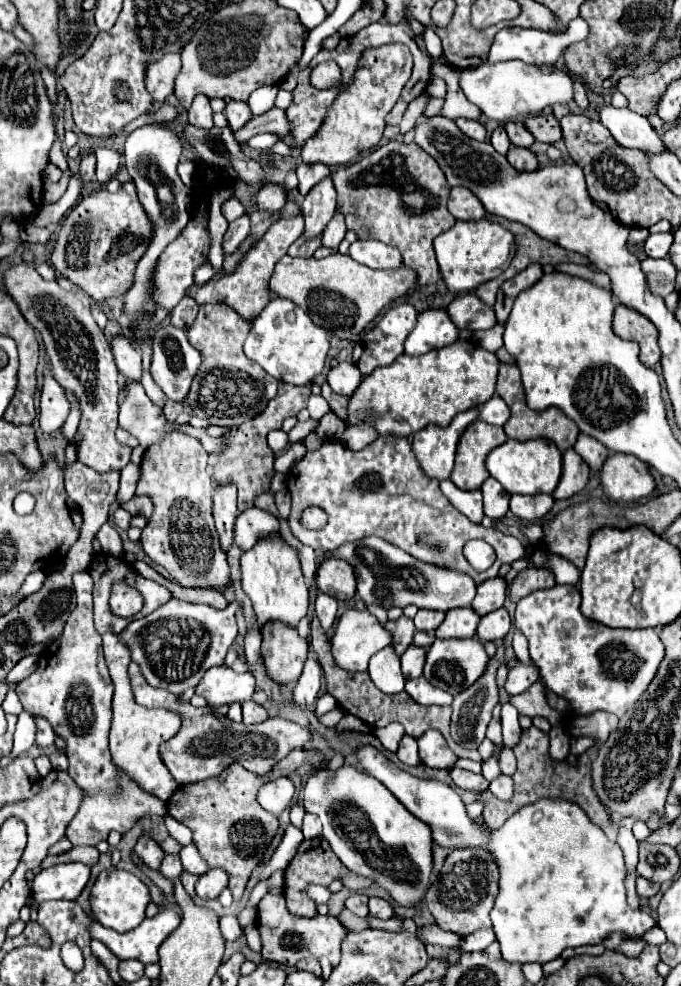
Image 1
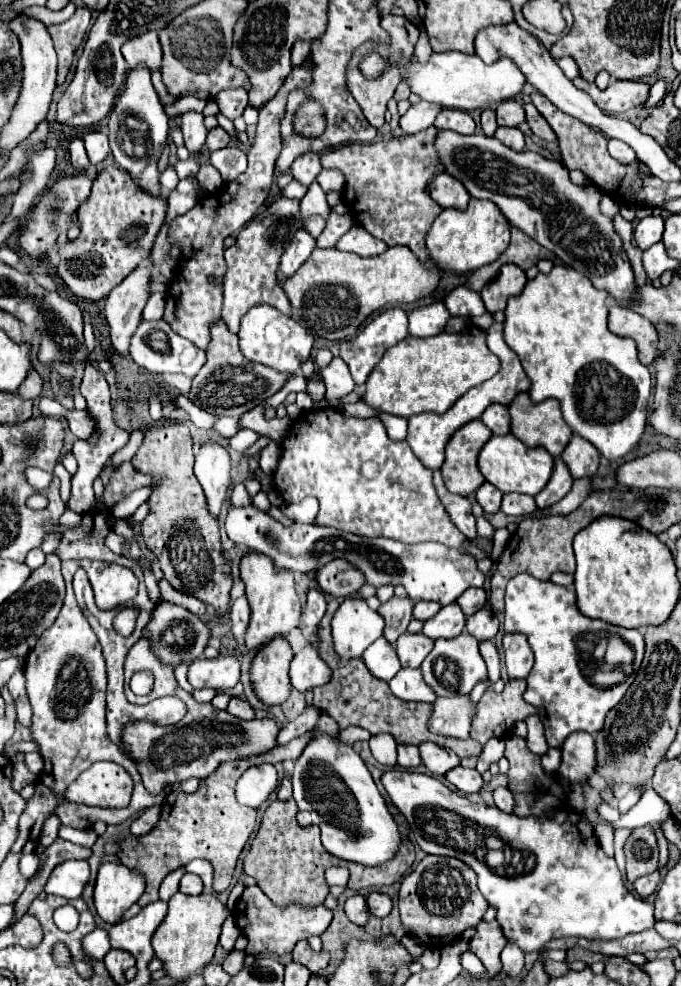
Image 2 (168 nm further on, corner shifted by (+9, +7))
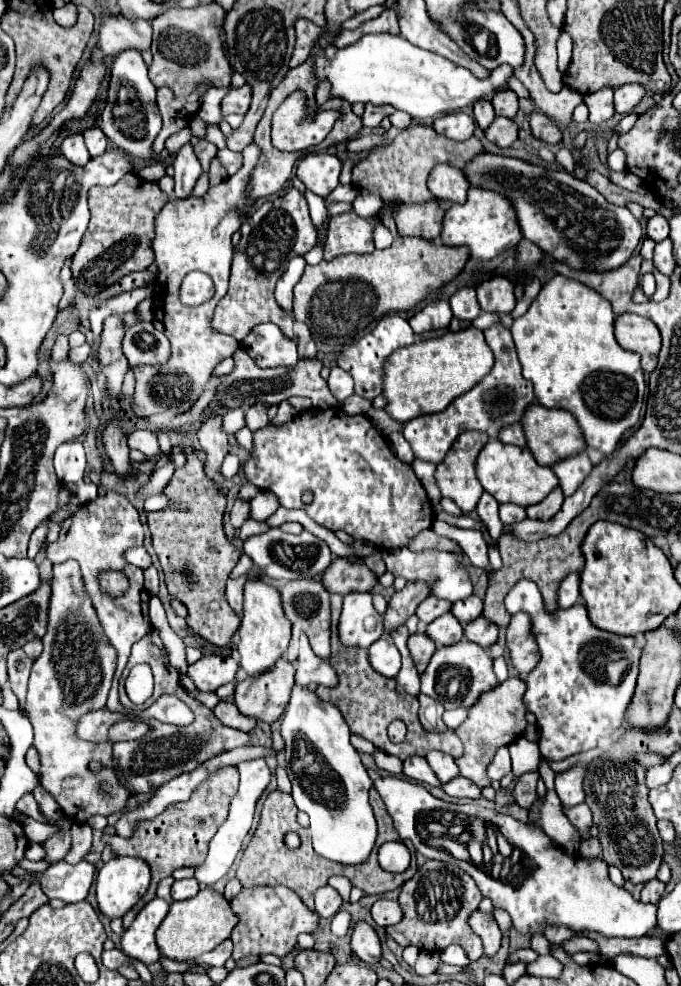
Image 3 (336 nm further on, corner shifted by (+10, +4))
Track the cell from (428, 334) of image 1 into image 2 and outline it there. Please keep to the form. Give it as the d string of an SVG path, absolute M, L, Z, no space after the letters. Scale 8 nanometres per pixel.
M435 302L435 304L429 304L429 306L415 308L409 314L409 334L417 336L417 338L441 334L449 316L451 314L449 314L449 310L445 308L443 302Z

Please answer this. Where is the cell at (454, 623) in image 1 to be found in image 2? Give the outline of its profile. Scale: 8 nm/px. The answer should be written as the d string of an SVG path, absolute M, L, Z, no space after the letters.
M457 604L443 606L439 614L429 618L423 626L423 634L437 640L437 638L453 638L465 630L465 614Z

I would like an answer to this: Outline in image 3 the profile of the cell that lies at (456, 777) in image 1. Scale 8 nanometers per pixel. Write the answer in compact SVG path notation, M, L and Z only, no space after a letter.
M462 775L454 777L452 781L448 781L444 785L444 791L450 797L468 797L468 799L478 799L480 797L480 787L476 787L470 779L466 779Z

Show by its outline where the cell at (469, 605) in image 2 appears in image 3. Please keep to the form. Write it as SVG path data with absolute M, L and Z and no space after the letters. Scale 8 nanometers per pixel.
M470 595L470 597L466 597L466 599L460 599L460 601L456 601L456 603L452 605L450 613L452 613L462 625L466 625L466 623L470 623L472 619L476 619L476 617L482 613L482 599L478 599L476 595Z

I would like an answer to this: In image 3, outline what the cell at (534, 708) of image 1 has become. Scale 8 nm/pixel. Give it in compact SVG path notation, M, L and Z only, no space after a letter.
M508 677L492 691L480 695L480 699L470 707L468 719L456 729L456 735L464 743L464 755L456 759L460 775L472 779L478 787L490 785L490 779L486 777L486 765L494 757L494 751L502 745L510 745L512 741L516 741L526 729L526 719L524 719L526 707L522 703L522 695L524 695L524 681L520 677Z

